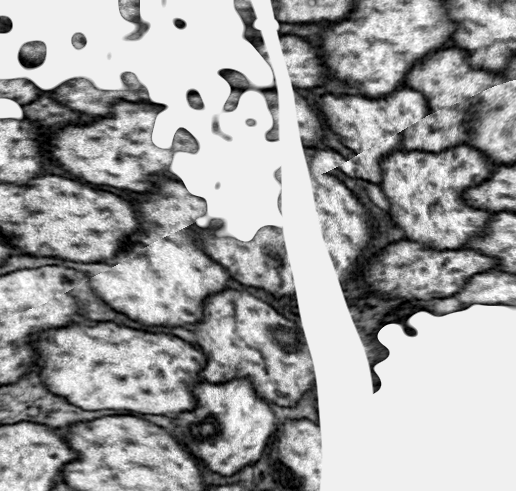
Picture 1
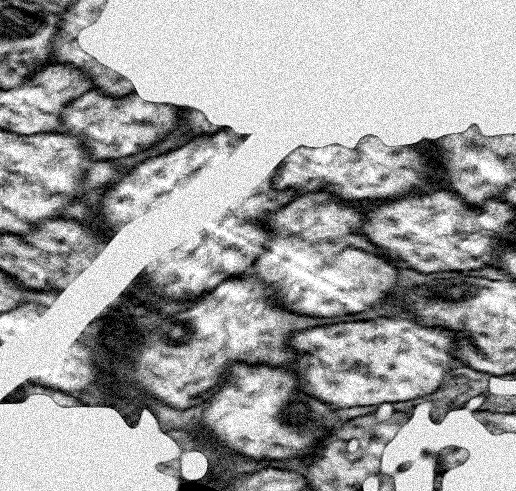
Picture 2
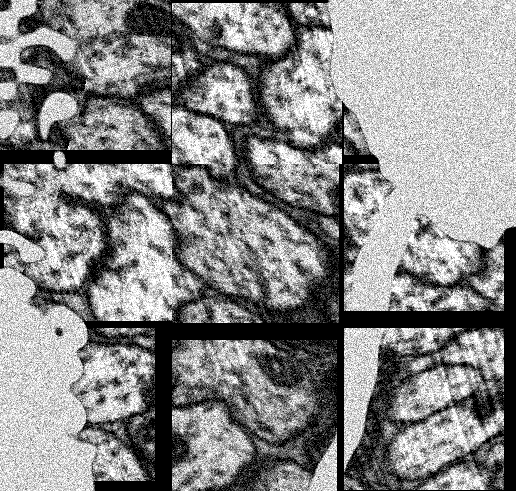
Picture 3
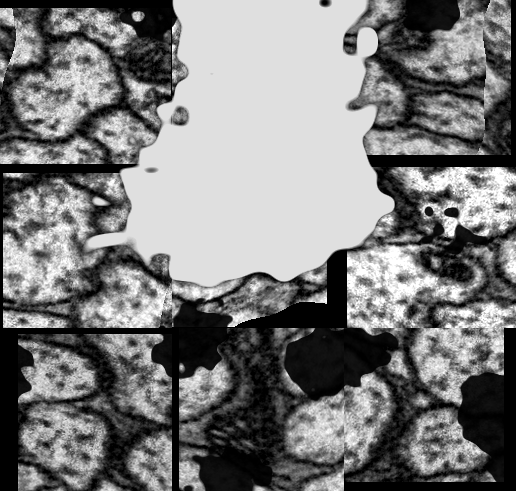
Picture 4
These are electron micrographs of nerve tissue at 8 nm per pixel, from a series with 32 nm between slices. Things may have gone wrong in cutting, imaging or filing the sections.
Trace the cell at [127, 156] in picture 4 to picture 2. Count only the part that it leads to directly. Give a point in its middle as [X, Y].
[37, 108]

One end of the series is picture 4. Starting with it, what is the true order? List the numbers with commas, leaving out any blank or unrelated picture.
4, 2, 3, 1

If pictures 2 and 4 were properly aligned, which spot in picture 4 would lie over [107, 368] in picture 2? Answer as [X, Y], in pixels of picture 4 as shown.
[257, 375]

